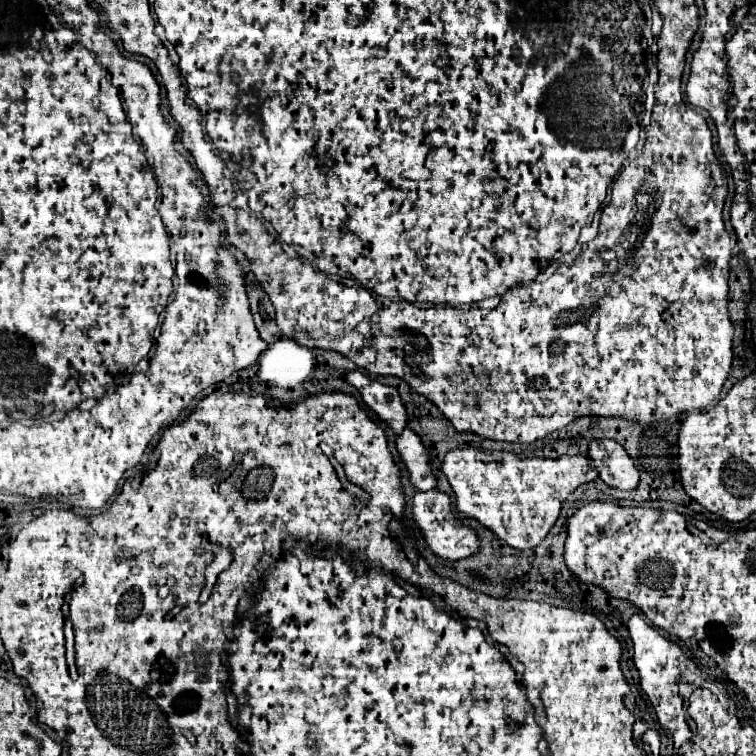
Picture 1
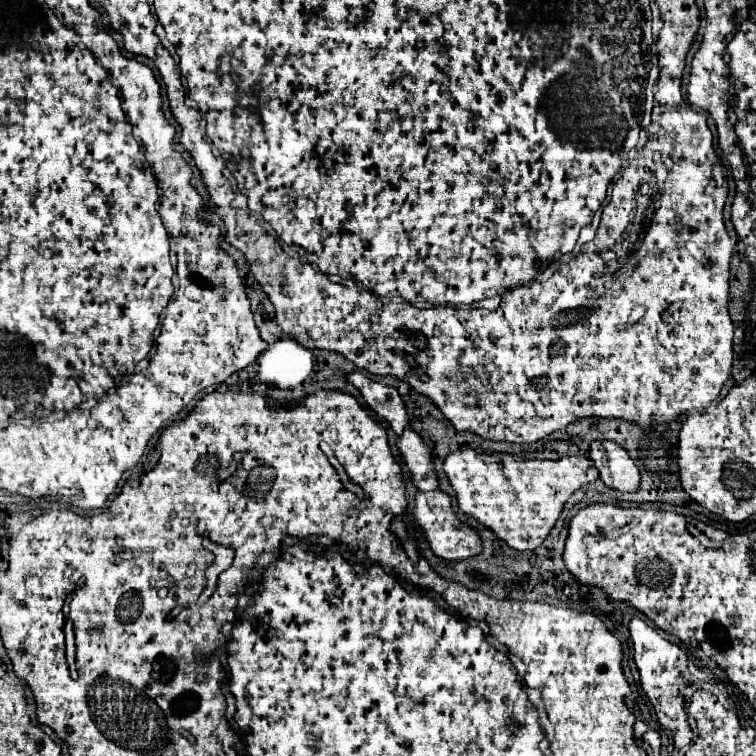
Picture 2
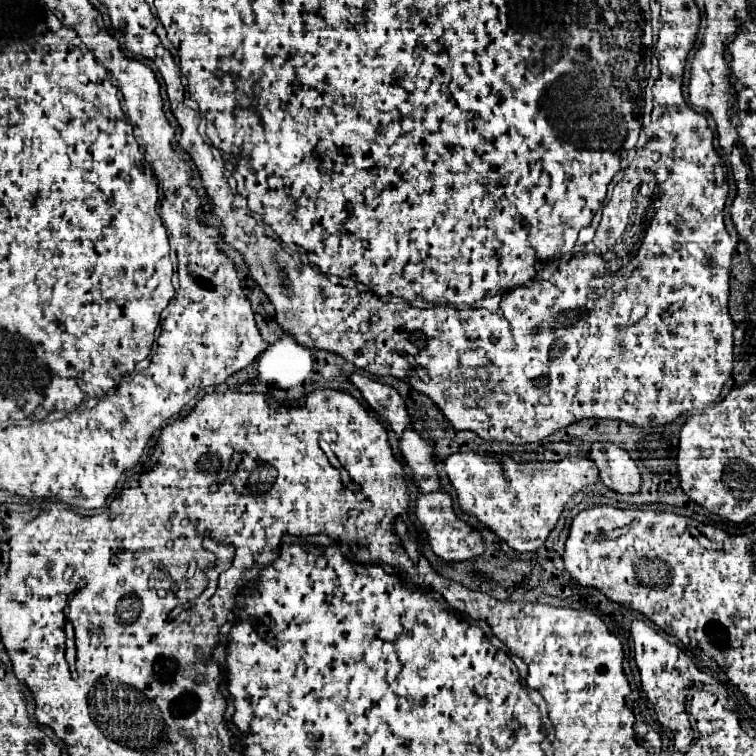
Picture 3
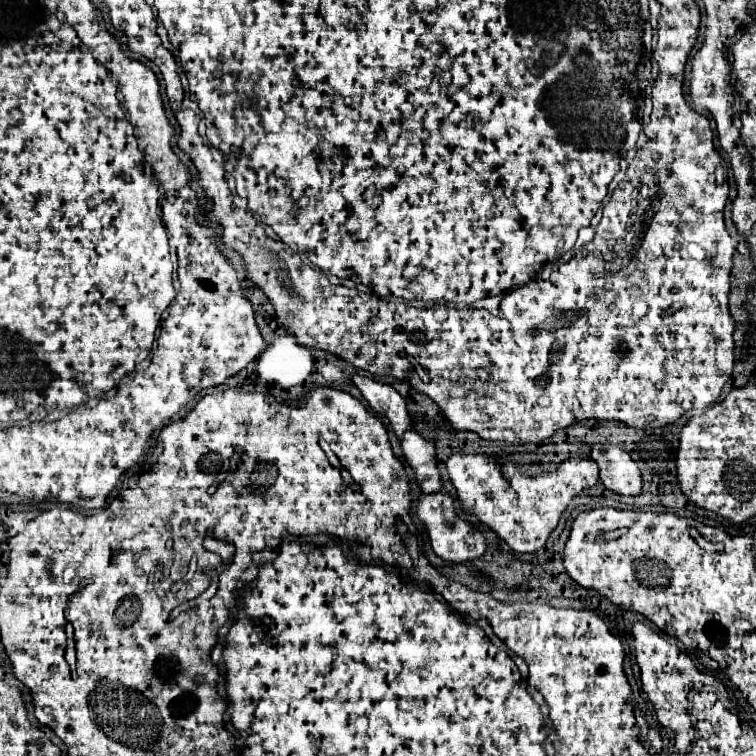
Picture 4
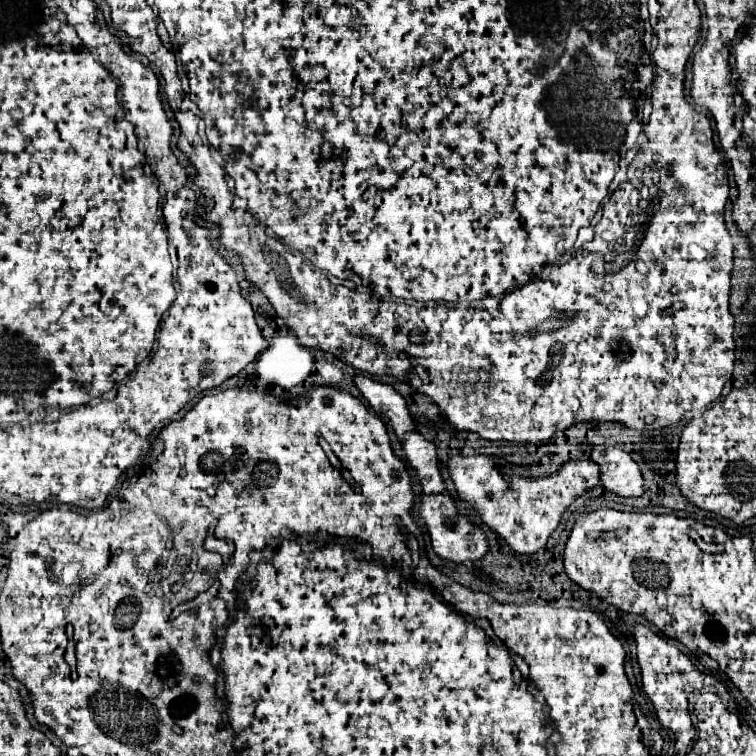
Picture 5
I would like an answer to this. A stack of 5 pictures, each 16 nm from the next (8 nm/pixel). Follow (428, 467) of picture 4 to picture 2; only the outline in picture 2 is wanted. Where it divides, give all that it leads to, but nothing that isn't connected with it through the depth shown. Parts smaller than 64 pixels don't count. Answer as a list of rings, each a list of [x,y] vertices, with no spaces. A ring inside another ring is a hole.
[[[410,428],[404,430],[404,434],[398,440],[400,454],[406,462],[406,466],[412,472],[412,482],[422,492],[438,490],[438,476],[432,462],[432,448]]]

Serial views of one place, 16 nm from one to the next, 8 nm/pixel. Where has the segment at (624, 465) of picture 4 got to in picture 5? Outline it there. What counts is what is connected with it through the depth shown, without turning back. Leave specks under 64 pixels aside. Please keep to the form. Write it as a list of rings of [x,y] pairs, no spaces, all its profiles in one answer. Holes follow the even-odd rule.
[[[596,446],[592,460],[600,466],[602,486],[624,498],[638,498],[644,494],[644,478],[638,464],[620,448]]]

